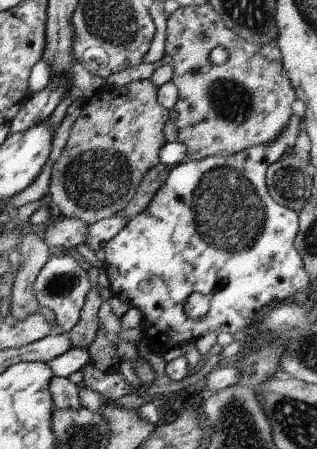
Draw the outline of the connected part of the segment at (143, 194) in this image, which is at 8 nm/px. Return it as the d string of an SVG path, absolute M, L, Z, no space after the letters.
M159 163L156 167L147 171L147 173L143 175L143 181L141 181L141 185L139 185L137 191L135 191L133 199L129 201L127 207L125 207L121 213L118 213L118 215L127 217L127 219L130 220L142 211L145 211L149 202L153 199L157 188L167 181L167 177L169 177L169 173L171 173L173 167L175 167L175 165Z

